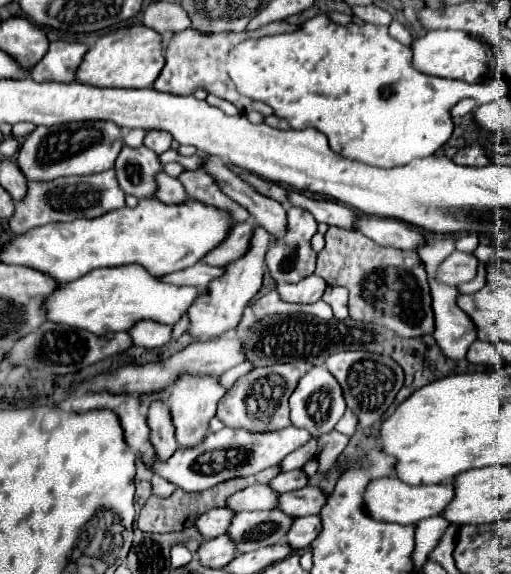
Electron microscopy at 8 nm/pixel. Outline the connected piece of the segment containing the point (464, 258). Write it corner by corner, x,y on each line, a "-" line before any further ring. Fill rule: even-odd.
455,250
437,268
437,280
447,286
457,286
461,282
473,280
477,274
477,258
467,252

